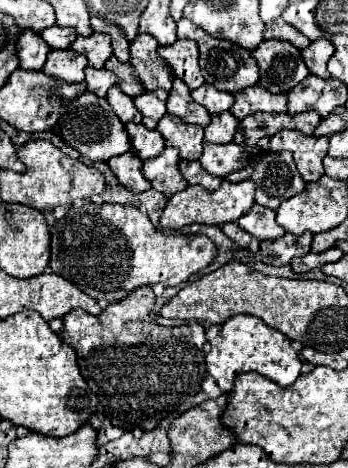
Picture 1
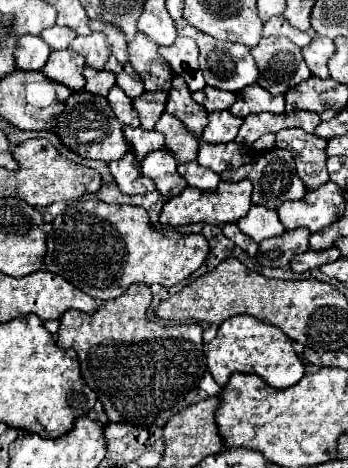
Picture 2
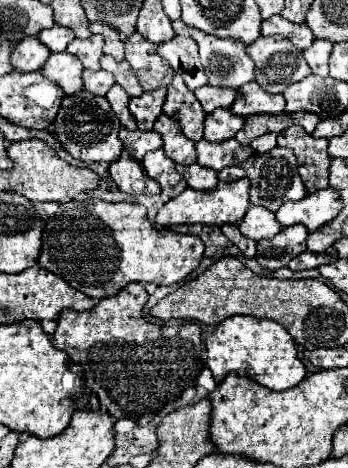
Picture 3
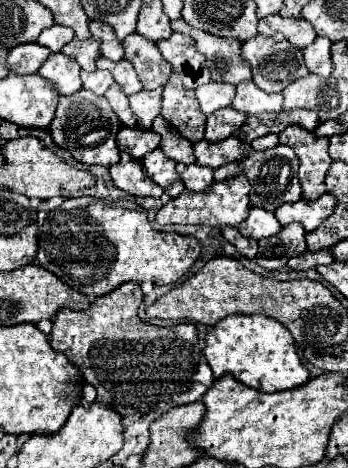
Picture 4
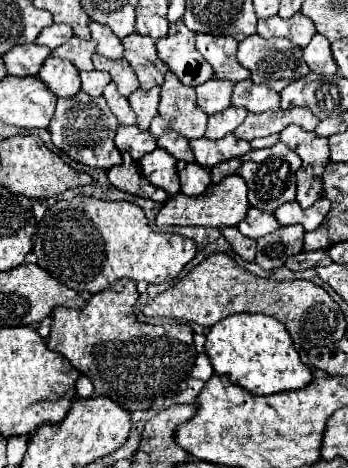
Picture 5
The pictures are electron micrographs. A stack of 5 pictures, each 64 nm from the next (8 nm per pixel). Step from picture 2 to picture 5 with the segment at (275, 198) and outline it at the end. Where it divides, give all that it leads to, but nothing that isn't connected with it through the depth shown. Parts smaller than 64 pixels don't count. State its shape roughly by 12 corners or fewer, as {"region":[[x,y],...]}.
{"region":[[282,142],[212,168],[238,174],[250,206],[274,212],[296,198],[300,158]]}

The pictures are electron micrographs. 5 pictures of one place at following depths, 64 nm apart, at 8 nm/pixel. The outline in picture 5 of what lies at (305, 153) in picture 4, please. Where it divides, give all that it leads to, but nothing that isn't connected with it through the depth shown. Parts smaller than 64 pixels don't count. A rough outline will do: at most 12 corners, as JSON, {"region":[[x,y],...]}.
{"region":[[300,126],[280,132],[280,142],[302,158],[296,202],[320,198],[320,174],[330,160],[328,138]]}

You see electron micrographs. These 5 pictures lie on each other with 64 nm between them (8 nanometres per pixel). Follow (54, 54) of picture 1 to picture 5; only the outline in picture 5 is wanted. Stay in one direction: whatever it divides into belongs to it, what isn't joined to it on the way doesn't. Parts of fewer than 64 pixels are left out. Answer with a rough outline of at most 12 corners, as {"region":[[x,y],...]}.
{"region":[[48,56],[38,78],[60,98],[80,90],[78,70]]}

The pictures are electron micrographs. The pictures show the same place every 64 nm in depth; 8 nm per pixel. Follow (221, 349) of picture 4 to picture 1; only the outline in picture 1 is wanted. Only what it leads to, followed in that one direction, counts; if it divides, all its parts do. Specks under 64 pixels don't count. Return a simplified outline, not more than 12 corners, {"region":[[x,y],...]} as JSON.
{"region":[[256,316],[226,320],[210,340],[208,372],[224,392],[258,372],[278,386],[302,362],[282,332]]}

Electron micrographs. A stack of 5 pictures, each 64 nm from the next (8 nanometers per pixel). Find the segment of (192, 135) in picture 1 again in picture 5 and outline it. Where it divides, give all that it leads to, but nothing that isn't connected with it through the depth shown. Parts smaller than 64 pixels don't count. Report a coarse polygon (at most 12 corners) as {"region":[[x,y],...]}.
{"region":[[160,116],[150,124],[158,148],[176,160],[194,162],[184,136],[168,128]]}

